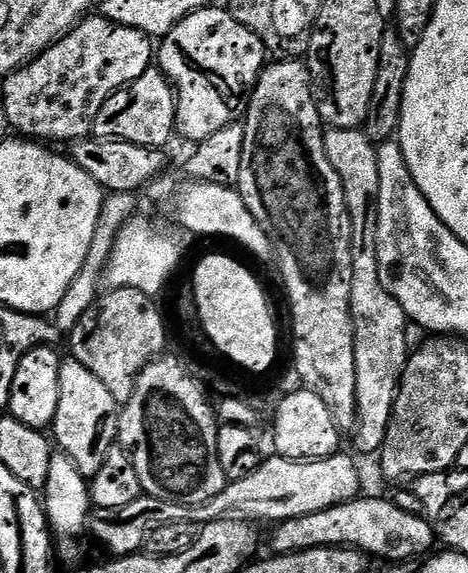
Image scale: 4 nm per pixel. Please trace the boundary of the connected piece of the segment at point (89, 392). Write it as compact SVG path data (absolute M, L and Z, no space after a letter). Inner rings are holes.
M65 358L59 370L59 406L55 410L55 418L51 425L51 436L56 447L64 452L71 462L86 478L91 478L103 466L103 458L107 458L107 450L115 446L117 440L117 418L119 405L107 386L87 370L79 361Z

